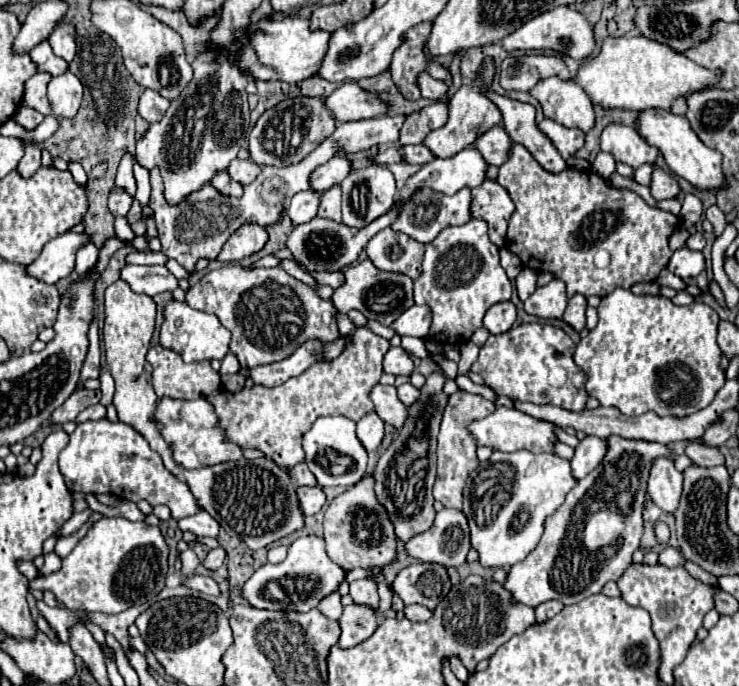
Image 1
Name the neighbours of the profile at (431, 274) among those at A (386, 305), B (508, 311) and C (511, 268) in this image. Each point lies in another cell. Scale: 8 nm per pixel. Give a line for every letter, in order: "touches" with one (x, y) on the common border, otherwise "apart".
A: touches (413, 292)
B: touches (490, 307)
C: touches (502, 266)

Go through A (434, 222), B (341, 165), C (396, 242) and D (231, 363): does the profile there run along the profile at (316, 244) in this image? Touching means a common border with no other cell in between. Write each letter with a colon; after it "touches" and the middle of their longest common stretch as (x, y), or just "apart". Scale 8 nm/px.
A: touches (396, 216)
B: apart
C: touches (375, 234)
D: apart

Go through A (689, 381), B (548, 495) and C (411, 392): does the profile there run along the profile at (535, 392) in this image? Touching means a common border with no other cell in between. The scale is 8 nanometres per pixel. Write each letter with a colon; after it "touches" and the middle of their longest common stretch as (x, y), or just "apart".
A: touches (581, 369)
B: apart
C: apart

